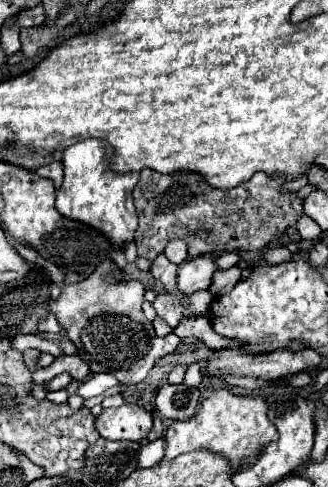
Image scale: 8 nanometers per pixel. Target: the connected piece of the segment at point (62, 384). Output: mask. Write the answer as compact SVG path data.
M61 373L61 375L55 375L55 377L45 385L45 389L47 389L47 391L59 391L59 389L67 389L69 383L71 383L69 373Z

